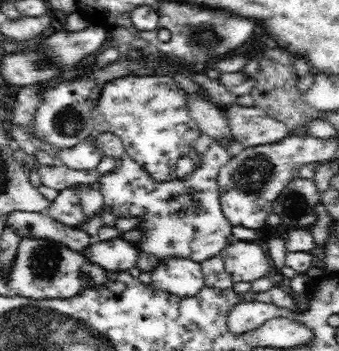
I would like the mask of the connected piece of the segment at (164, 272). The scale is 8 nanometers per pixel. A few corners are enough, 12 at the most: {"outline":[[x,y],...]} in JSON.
{"outline":[[170,259],[150,275],[170,295],[192,297],[206,287],[200,263]]}

